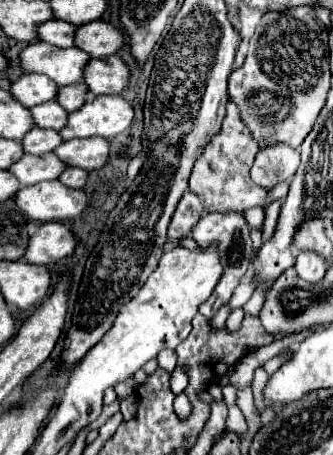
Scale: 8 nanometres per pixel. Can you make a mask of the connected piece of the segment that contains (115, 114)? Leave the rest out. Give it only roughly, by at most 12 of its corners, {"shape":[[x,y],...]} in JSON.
{"shape":[[99,95],[69,113],[59,131],[113,139],[131,125],[133,107],[119,95]]}

